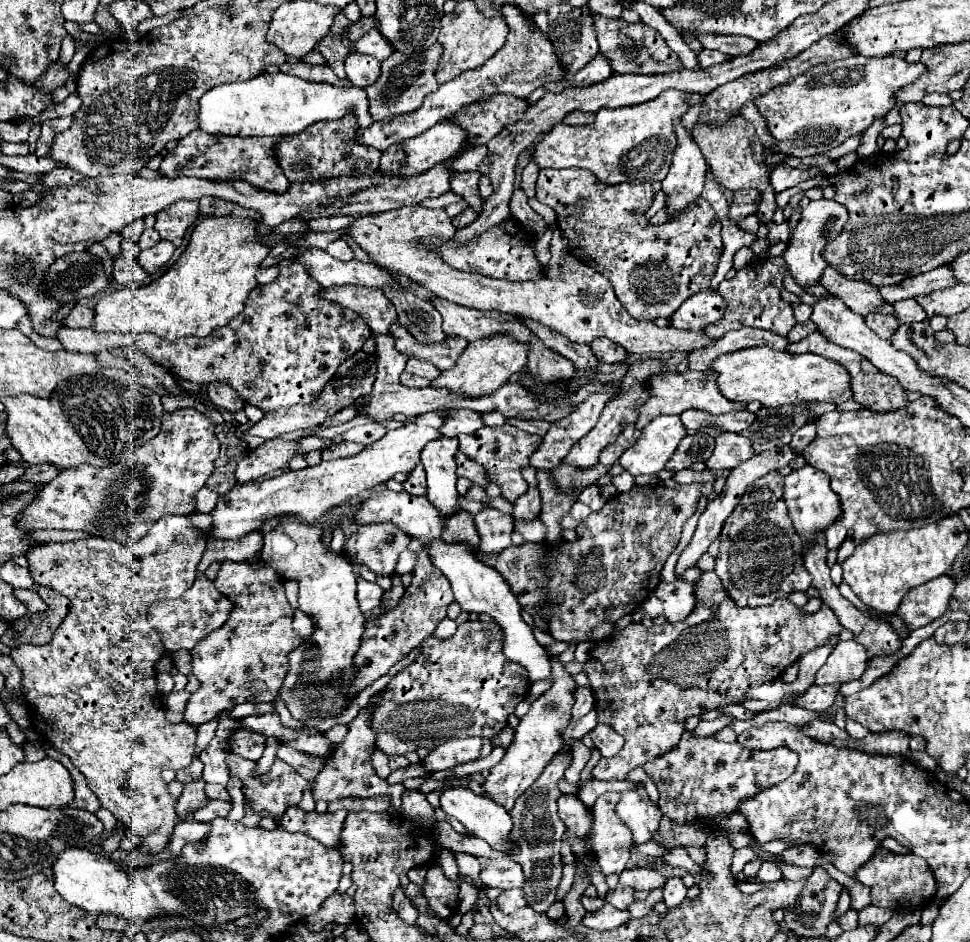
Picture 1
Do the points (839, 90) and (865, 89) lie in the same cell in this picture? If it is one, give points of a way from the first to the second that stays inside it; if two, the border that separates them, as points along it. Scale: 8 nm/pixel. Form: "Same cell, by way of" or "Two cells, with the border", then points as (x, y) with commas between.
Same cell, by way of (852, 94)

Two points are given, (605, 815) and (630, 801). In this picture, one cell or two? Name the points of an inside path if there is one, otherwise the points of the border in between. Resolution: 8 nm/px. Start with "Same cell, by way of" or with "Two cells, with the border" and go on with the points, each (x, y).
Two cells, with the border (621, 793), (615, 812), (619, 815), (622, 823), (631, 829), (634, 845)

